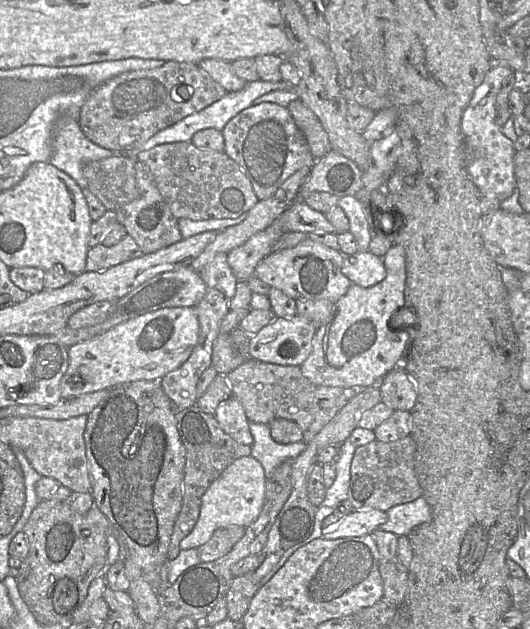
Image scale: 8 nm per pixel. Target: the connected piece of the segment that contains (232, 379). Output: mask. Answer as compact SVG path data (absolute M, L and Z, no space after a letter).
M255 359L246 361L227 376L233 396L242 404L247 419L254 423L269 424L284 418L295 422L303 433L303 442L309 443L335 415L356 395L354 388L322 386L304 377L299 366L283 366Z

